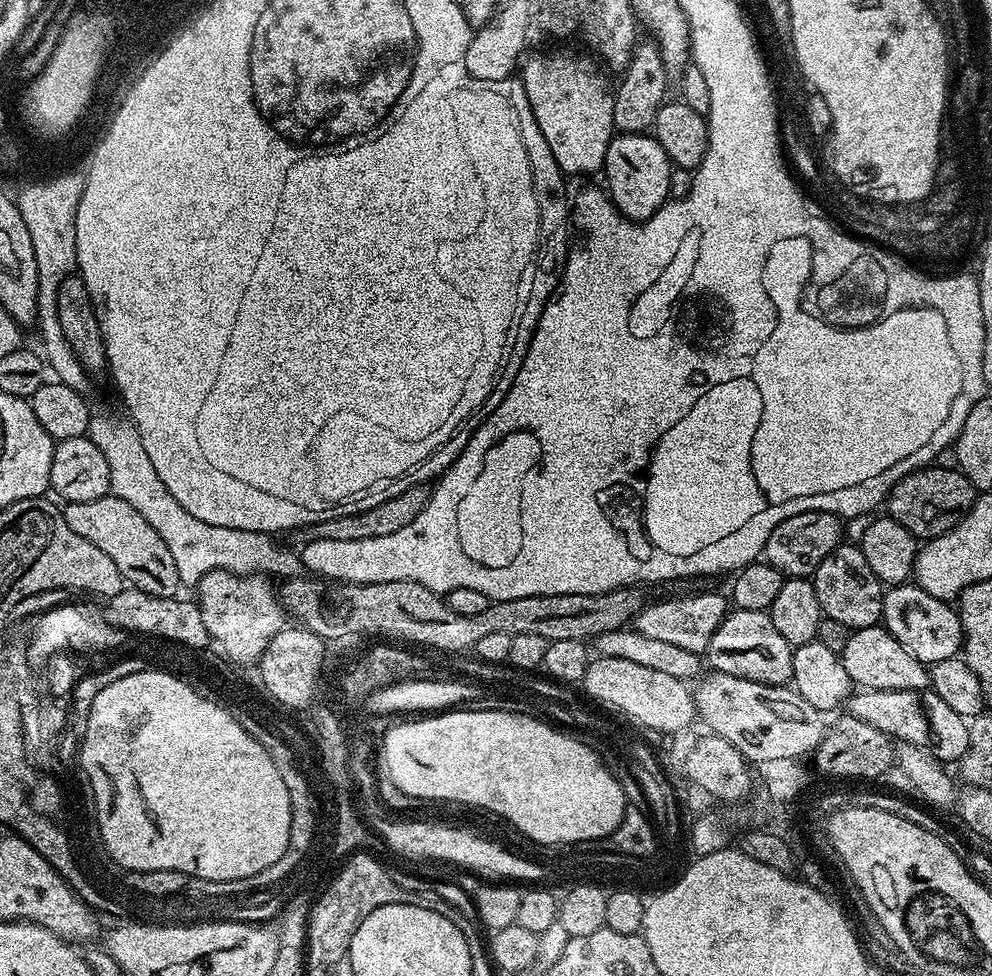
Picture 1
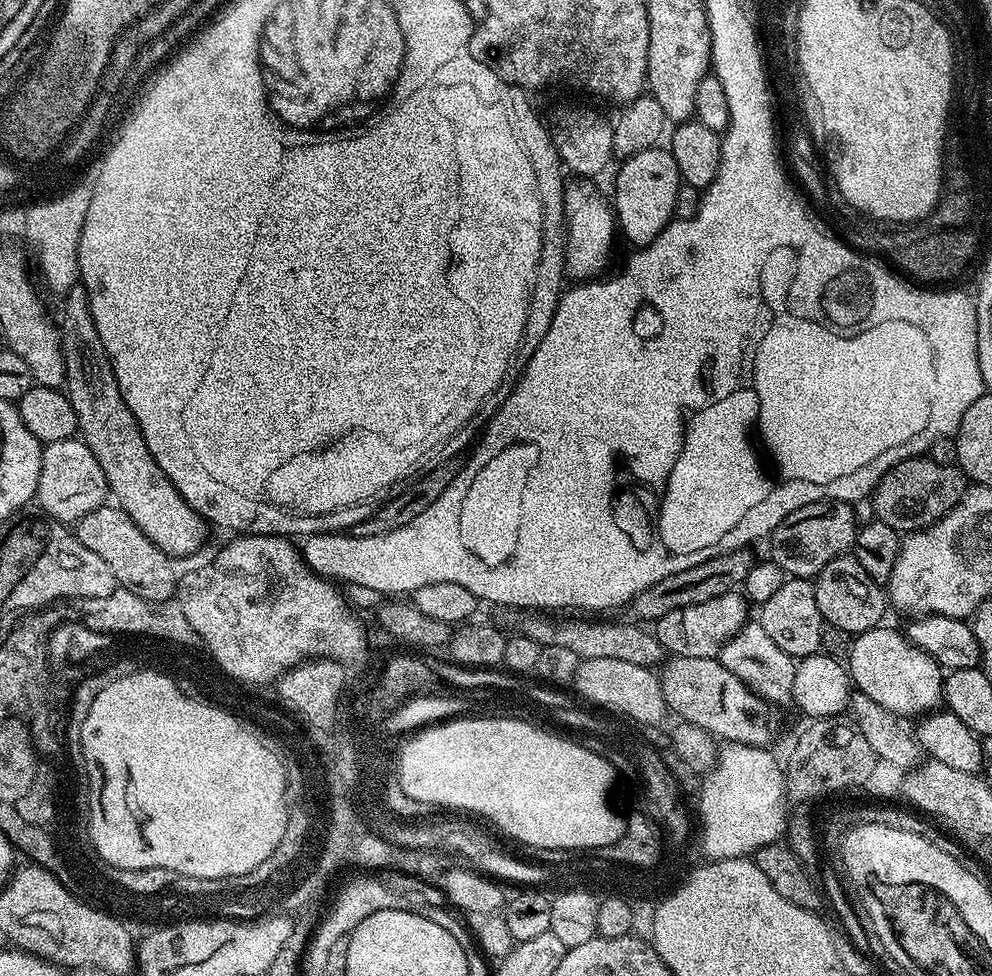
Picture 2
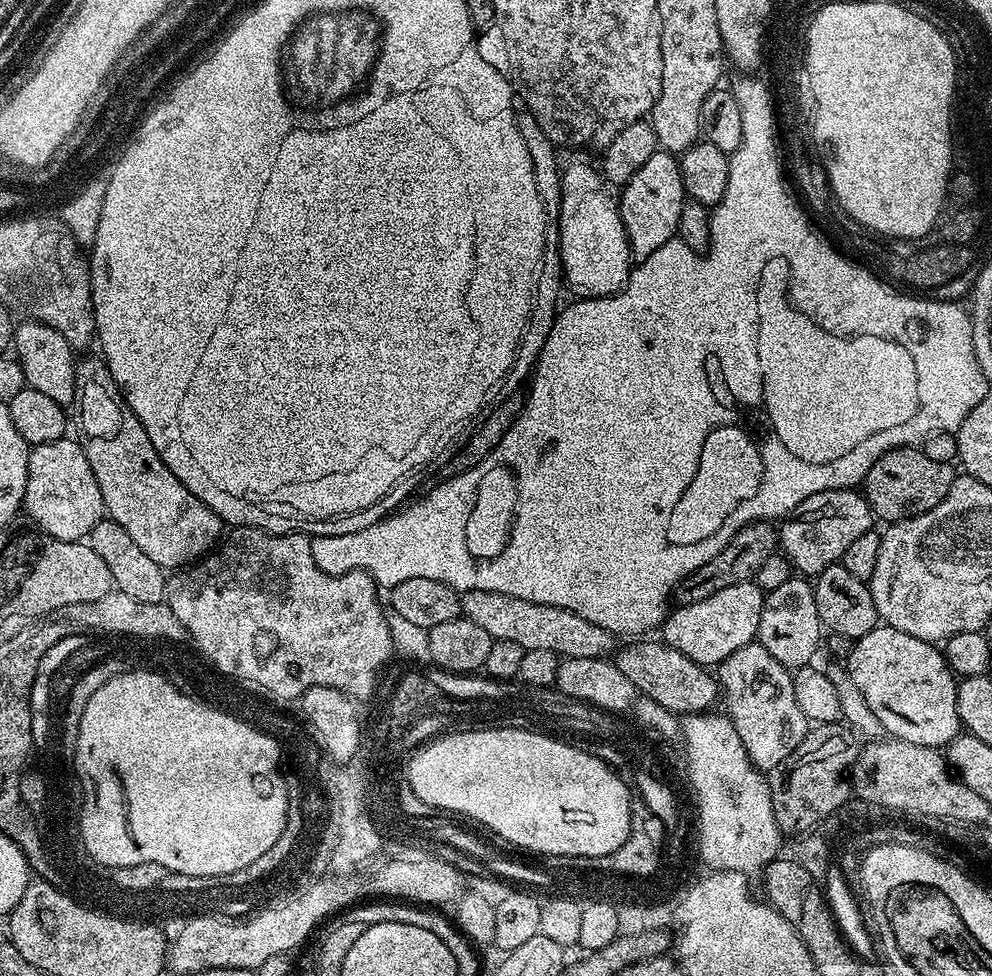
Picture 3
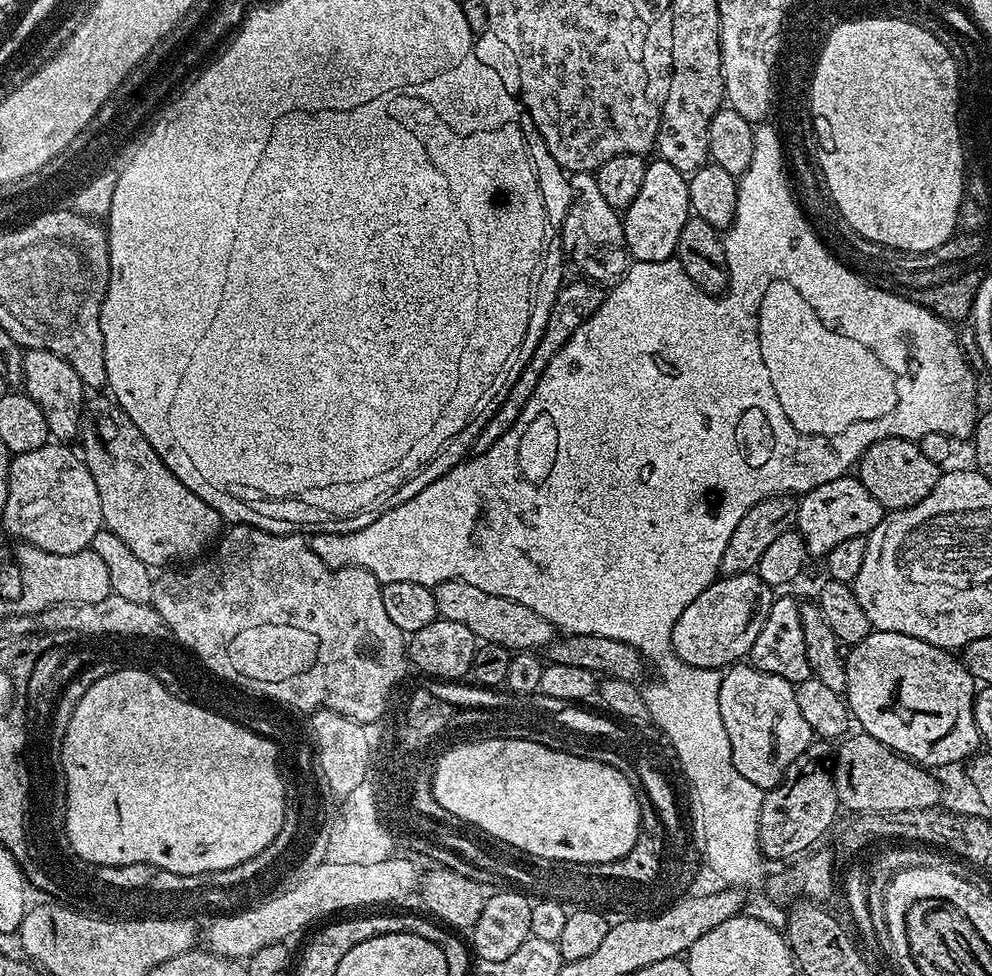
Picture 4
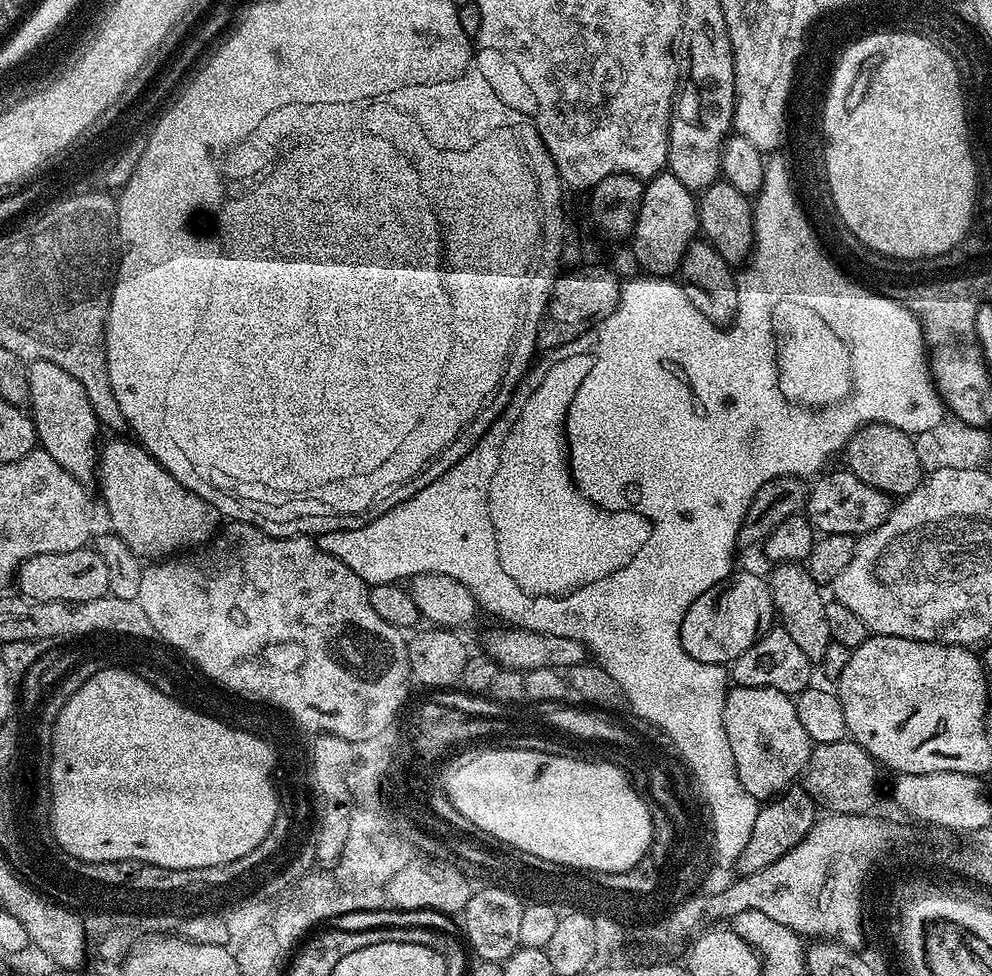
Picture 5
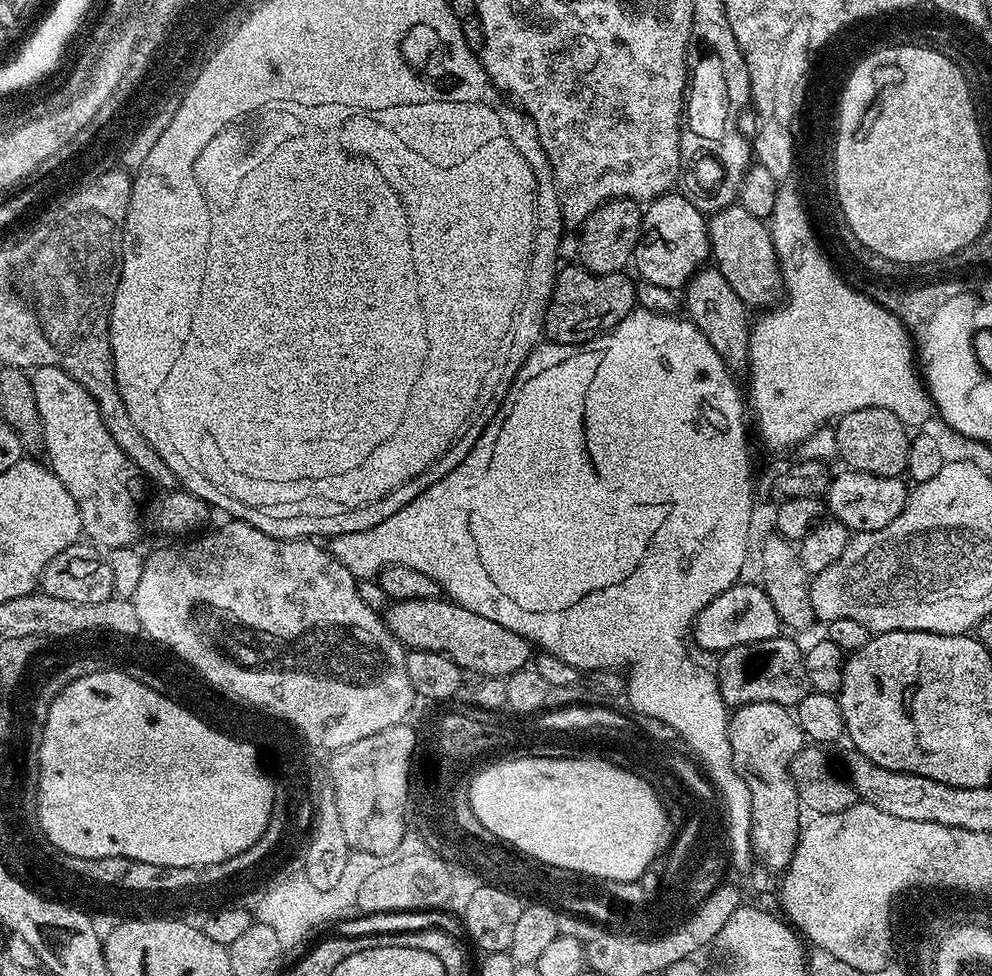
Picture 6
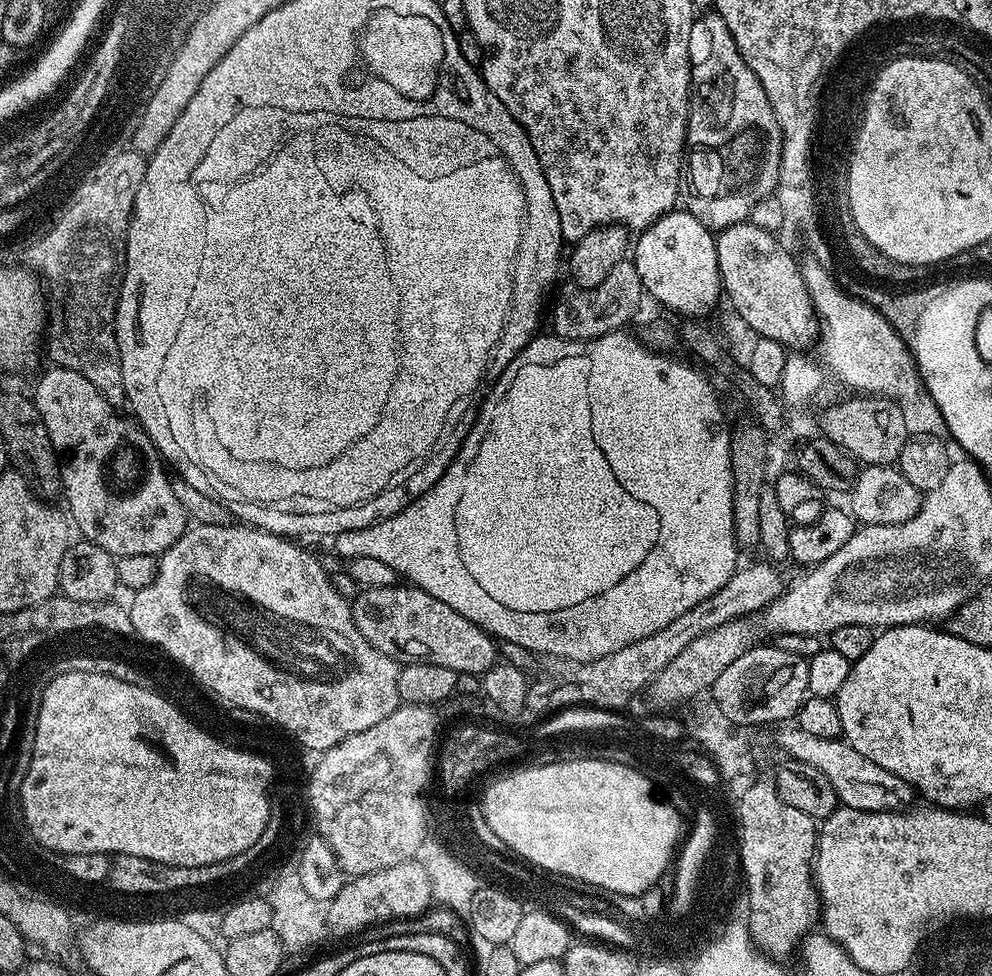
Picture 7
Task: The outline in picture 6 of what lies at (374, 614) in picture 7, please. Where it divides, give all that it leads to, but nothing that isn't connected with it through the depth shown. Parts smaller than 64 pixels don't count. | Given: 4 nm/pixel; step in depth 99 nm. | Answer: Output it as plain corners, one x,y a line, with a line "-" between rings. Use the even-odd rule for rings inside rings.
414,598
397,600
383,609
382,619
390,634
405,649
414,652
446,654
460,668
474,670
480,676
506,678
529,667
534,656
533,645
522,634
481,618
474,610
466,610
447,598

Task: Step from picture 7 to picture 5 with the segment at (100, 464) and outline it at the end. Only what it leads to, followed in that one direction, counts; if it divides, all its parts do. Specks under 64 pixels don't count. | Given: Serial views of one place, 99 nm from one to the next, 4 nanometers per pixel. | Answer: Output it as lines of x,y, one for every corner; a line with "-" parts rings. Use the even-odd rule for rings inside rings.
34,360
28,364
30,378
30,394
28,404
32,421
36,423
36,439
58,466
70,473
75,480
88,482
97,471
98,441
96,435
102,432
102,425
96,419
90,406
90,398
86,398
86,390
82,390
82,382
78,378
70,378
62,366
54,366
54,362

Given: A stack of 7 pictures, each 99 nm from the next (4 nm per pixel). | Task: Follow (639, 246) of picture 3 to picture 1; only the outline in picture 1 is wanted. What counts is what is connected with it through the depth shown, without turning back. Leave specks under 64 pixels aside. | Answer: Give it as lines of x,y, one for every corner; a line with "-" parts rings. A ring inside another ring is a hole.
633,132
613,135
602,169
603,183
612,205
628,220
649,220
670,199
670,172
673,167
672,159
666,150
662,150
655,135

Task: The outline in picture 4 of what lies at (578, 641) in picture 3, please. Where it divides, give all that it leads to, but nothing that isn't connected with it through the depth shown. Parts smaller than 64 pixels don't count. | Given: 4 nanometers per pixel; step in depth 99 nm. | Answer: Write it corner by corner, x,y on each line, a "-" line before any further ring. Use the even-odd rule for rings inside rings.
447,580
436,585
436,611
439,619
459,622
461,626
470,629
470,634
476,636
477,641
486,644
497,644
515,654
517,652
530,652
547,649
554,639
554,629
542,614
534,614
530,606
522,606
522,602
514,602
510,598
498,598
498,594
486,594
486,590
478,590
478,586
470,586
470,582
461,580

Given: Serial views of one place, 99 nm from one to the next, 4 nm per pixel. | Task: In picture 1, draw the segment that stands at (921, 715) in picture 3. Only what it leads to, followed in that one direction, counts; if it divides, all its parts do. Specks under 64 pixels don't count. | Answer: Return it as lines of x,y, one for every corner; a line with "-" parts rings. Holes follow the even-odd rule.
883,626
874,628
857,628
849,635
846,650
842,653
846,666
846,674
850,674
853,685
861,689
874,690
924,690
930,684
929,669
914,654
910,654
902,646
902,642
895,640
888,629

